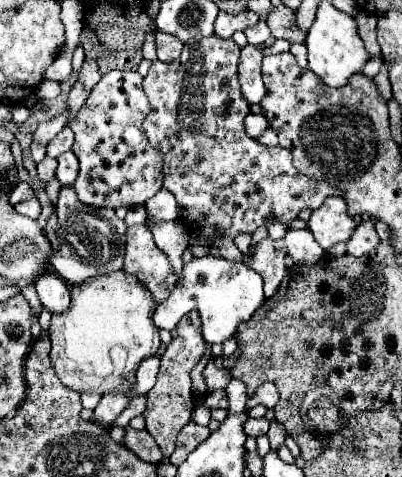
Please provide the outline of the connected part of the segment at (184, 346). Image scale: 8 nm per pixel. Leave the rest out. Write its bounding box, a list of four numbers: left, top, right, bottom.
[145,313,207,457]

